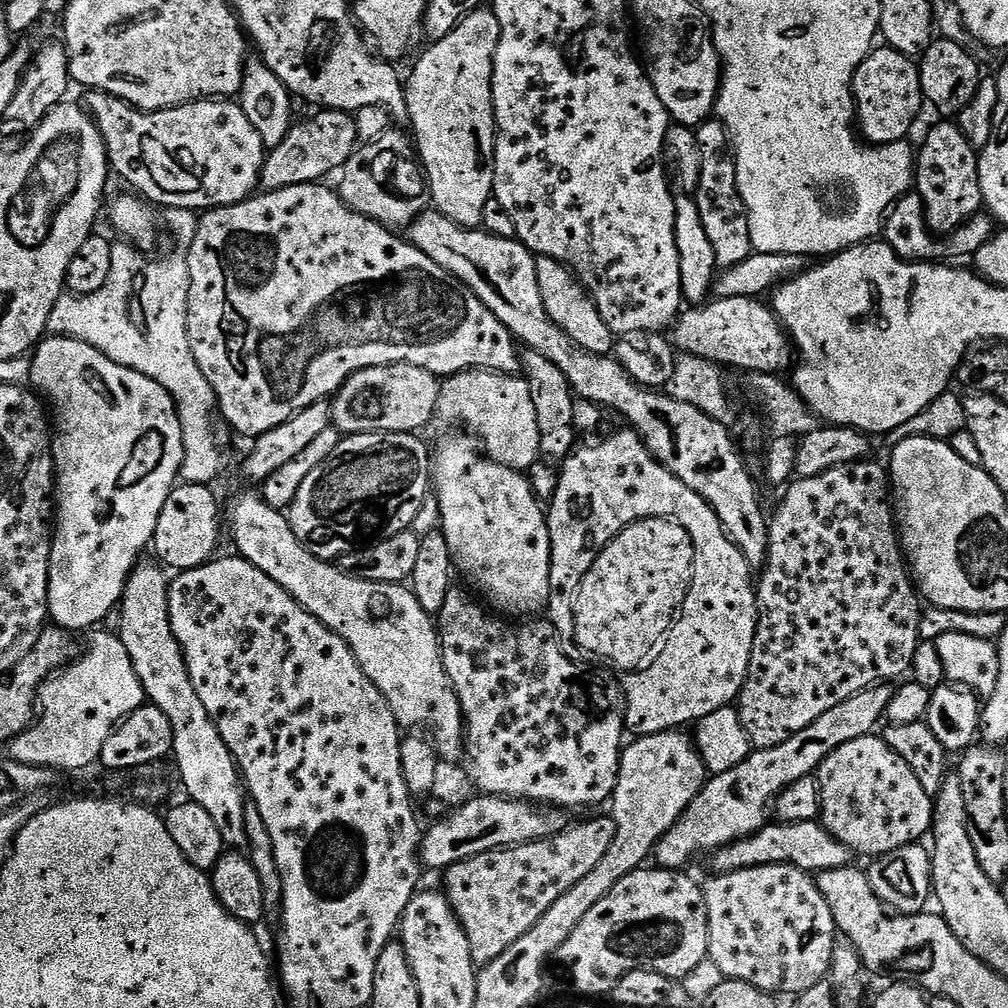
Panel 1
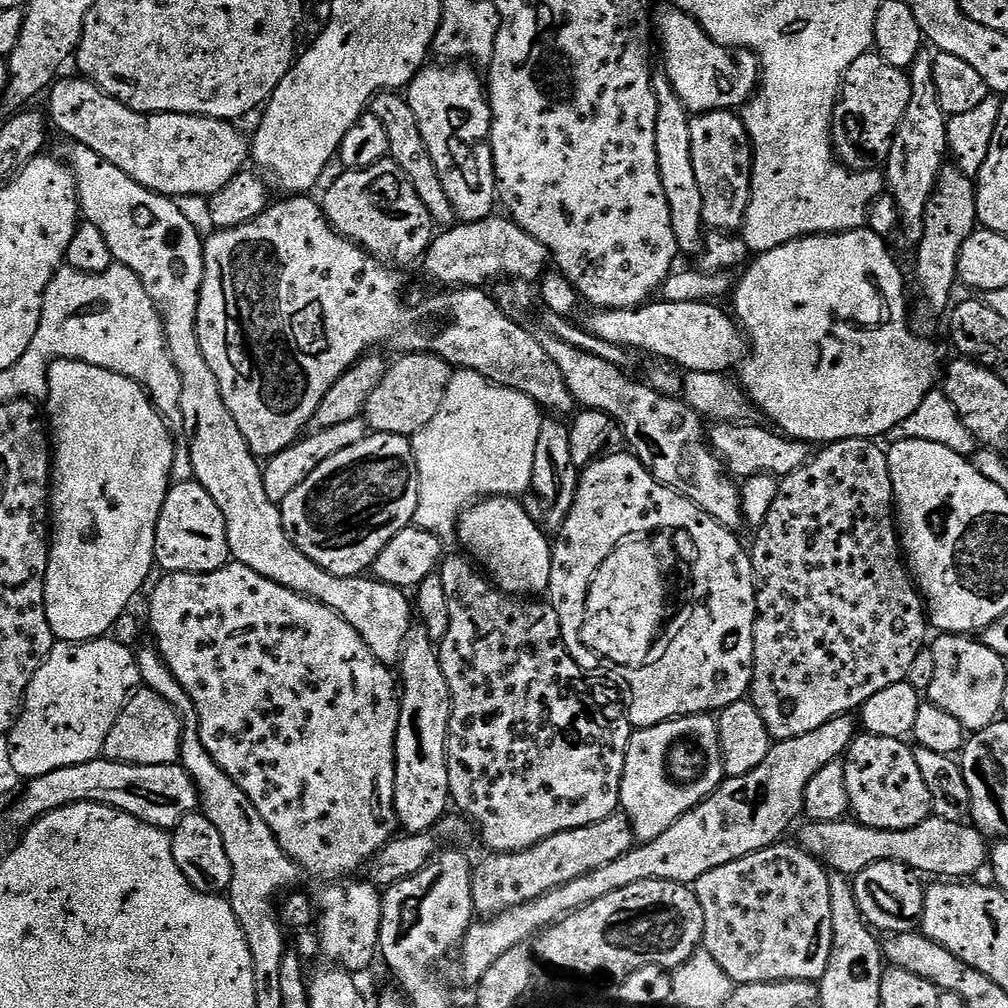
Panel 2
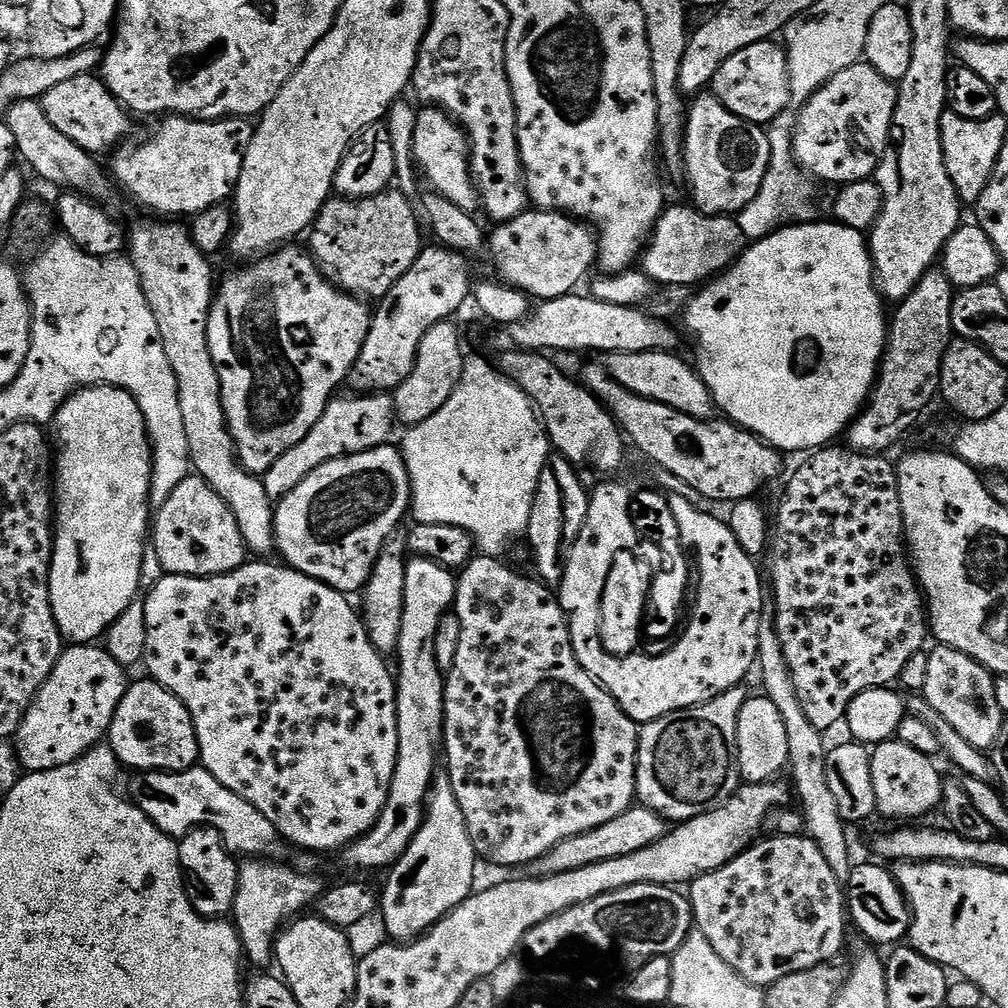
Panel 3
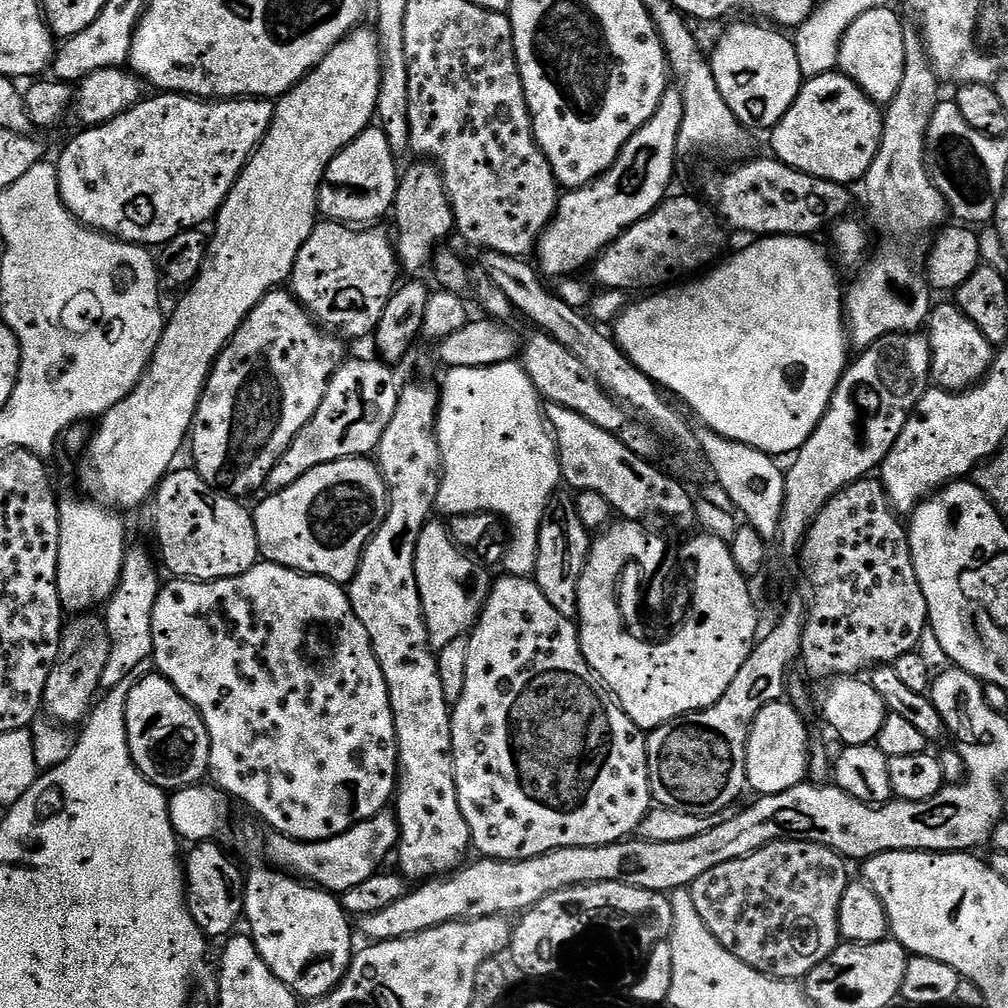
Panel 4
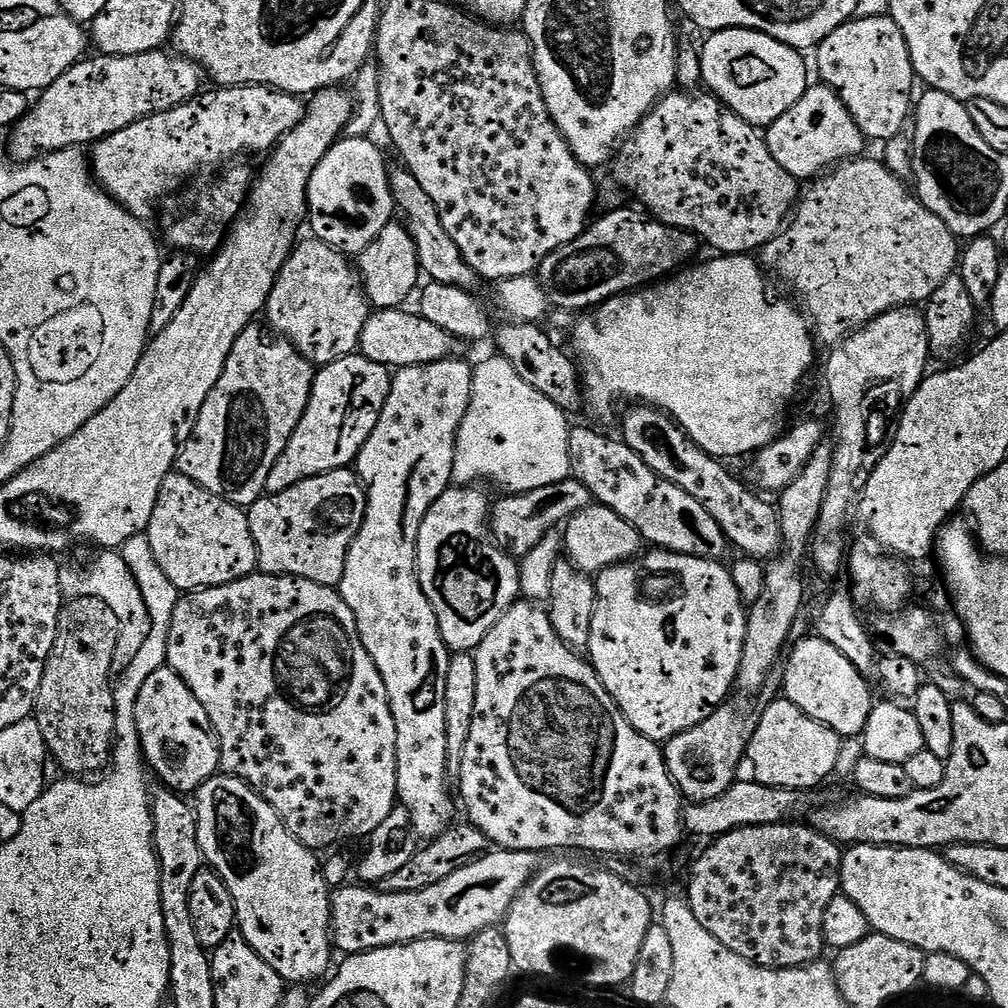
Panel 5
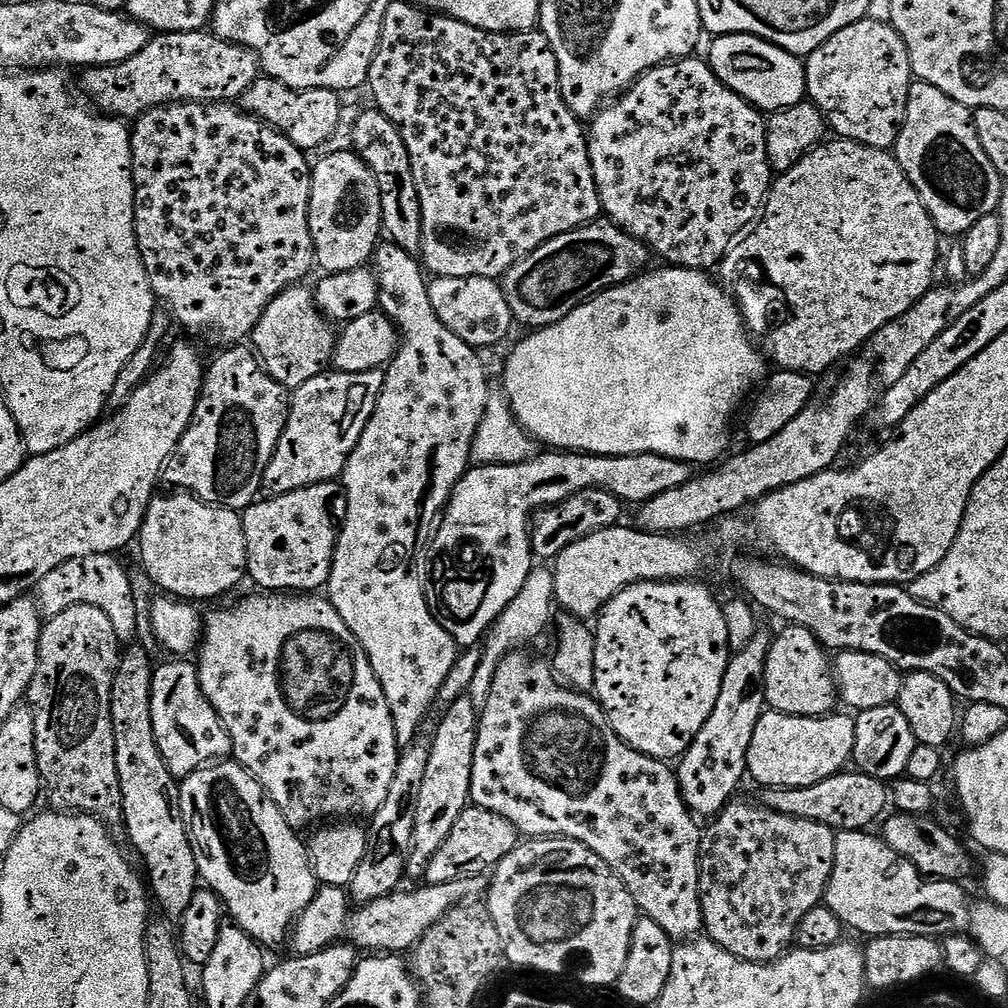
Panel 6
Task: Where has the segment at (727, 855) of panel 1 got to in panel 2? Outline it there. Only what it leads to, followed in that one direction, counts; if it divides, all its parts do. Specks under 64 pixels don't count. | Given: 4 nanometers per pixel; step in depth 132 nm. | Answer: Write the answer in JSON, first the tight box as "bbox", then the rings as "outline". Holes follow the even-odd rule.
{"bbox":[799,815,989,878],"outline":[[[931,815],[910,830],[878,830],[852,818],[830,822],[805,823],[800,832],[799,847],[831,871],[855,878],[874,862],[898,862],[917,874],[933,872],[936,878],[972,878],[980,867],[988,864],[989,841],[983,832],[968,824],[946,822]]]}

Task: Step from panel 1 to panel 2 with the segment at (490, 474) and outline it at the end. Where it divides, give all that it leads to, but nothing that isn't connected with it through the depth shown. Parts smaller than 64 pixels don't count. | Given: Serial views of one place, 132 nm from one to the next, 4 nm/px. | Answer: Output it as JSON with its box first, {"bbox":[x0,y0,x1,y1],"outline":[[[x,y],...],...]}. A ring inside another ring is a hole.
{"bbox":[458,498,552,598],"outline":[[[485,498],[471,505],[460,514],[458,544],[461,544],[465,548],[461,549],[487,573],[501,593],[512,598],[536,598],[548,591],[550,566],[552,565],[552,544],[545,529],[539,523],[536,525],[532,521],[531,514],[520,503],[521,501],[516,498]]]}

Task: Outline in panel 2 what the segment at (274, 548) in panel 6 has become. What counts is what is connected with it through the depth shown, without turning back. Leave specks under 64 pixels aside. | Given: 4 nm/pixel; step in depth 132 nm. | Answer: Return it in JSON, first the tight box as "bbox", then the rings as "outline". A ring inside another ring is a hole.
{"bbox":[278,432,418,576],"outline":[[[385,432],[365,435],[362,442],[326,458],[278,507],[290,542],[322,570],[335,576],[367,573],[386,542],[416,519],[418,466],[411,439]]]}

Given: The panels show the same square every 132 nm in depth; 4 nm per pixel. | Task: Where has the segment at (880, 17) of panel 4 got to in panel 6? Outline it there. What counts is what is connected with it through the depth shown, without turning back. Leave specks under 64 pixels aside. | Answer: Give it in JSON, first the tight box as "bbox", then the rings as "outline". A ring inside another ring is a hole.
{"bbox":[804,18,914,150],"outline":[[[865,18],[838,30],[838,34],[806,57],[804,73],[808,83],[807,99],[824,113],[827,127],[831,131],[833,128],[837,137],[885,150],[895,145],[904,124],[908,92],[912,89],[914,77],[906,46],[891,23]]]}

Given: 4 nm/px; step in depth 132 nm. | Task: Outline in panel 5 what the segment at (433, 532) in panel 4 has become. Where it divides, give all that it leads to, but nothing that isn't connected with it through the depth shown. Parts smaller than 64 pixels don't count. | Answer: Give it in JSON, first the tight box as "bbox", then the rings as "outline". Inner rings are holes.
{"bbox":[416,486,520,652],"outline":[[[449,486],[430,506],[418,530],[416,573],[438,618],[440,636],[452,652],[475,651],[490,626],[520,596],[520,565],[493,541],[488,527],[490,499],[483,490]]]}

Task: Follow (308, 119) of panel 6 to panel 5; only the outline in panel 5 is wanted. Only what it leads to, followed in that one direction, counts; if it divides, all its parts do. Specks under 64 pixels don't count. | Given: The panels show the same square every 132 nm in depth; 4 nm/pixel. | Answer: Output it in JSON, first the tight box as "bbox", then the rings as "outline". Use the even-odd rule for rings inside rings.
{"bbox":[90,84,305,221],"outline":[[[243,84],[237,88],[217,87],[216,92],[201,91],[200,95],[186,101],[174,110],[154,114],[97,140],[90,148],[90,171],[97,184],[134,218],[151,221],[156,212],[156,203],[167,192],[172,192],[183,180],[196,176],[199,172],[219,169],[235,161],[243,152],[264,152],[276,147],[276,143],[304,117],[305,105],[289,92],[279,92],[261,84]]]}

